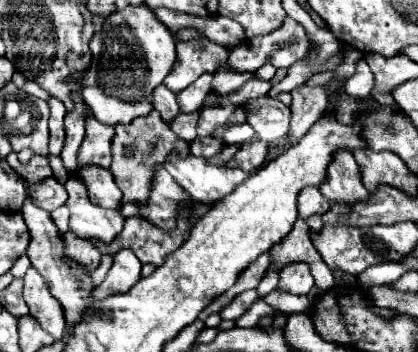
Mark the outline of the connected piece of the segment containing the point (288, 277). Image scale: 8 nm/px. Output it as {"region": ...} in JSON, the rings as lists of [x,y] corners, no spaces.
{"region":[[[288,264],[282,272],[280,272],[280,282],[278,288],[282,292],[288,294],[296,294],[296,296],[306,296],[310,292],[310,288],[314,286],[314,278],[310,276],[308,264]]]}

